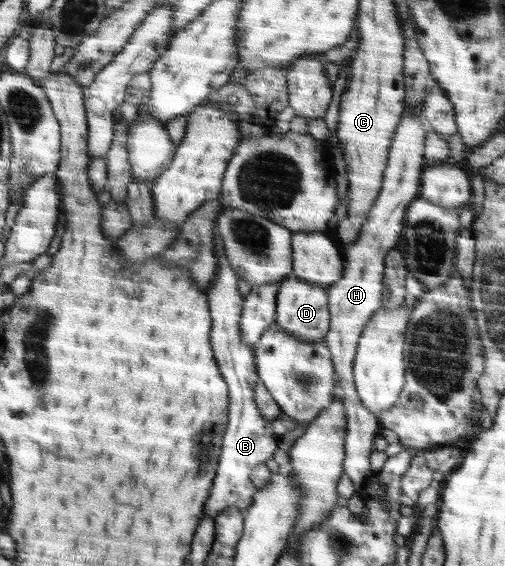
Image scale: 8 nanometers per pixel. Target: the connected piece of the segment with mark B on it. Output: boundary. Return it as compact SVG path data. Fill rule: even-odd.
M217 220L213 225L213 234L215 234L214 252L217 273L206 290L212 318L210 338L215 361L217 361L219 373L227 383L229 395L228 422L222 440L219 468L211 488L211 502L207 502L207 516L214 520L227 509L235 508L245 512L250 508L258 494L255 484L251 482L251 472L259 464L273 459L273 452L277 452L277 438L275 438L273 422L262 414L255 402L254 389L261 381L258 377L257 358L255 358L254 347L245 343L242 338L243 296L239 294L237 273L231 267L231 260L223 249L223 239L219 235Z

